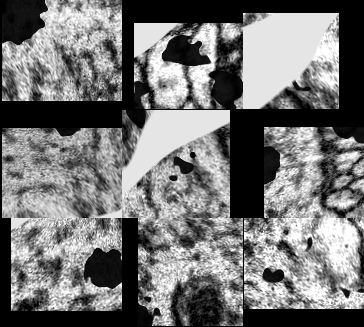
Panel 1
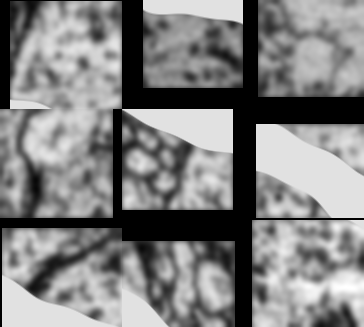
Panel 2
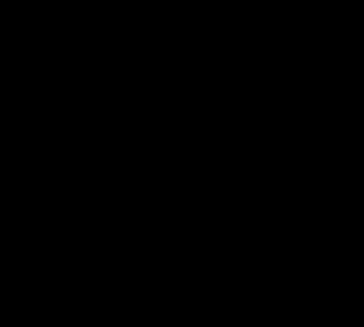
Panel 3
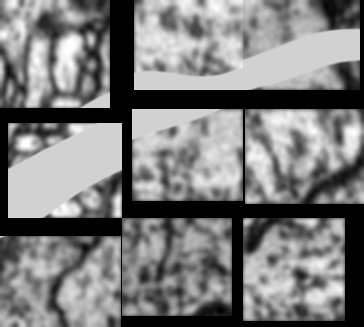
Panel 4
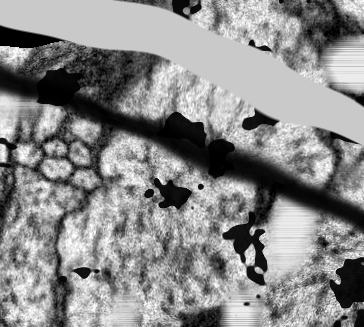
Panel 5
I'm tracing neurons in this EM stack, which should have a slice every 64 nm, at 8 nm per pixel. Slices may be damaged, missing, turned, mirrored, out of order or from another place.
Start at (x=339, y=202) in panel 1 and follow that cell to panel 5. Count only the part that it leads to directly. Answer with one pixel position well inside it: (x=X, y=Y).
(x=88, y=178)

